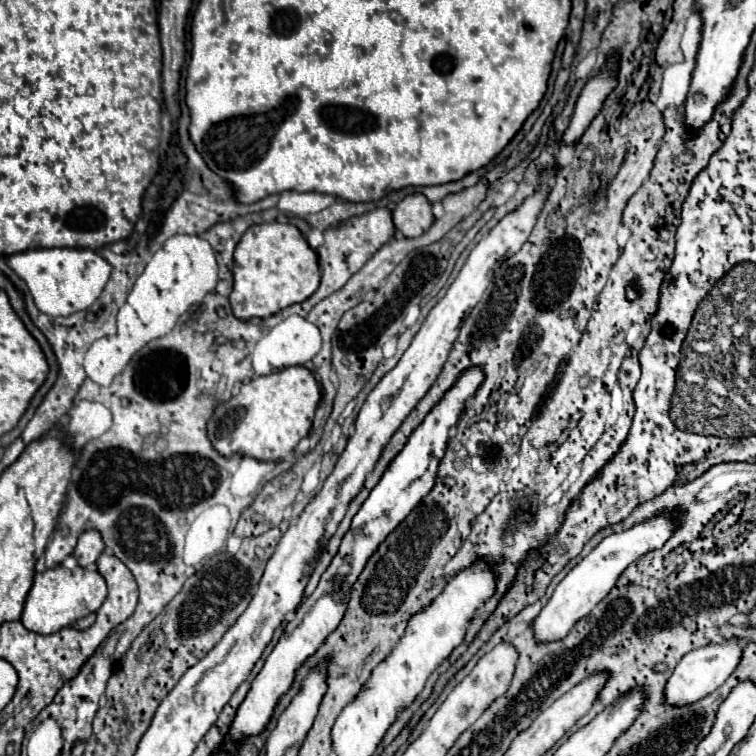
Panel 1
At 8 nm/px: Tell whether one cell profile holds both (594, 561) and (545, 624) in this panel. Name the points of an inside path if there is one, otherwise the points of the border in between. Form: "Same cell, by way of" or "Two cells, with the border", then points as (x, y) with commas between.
Same cell, by way of (568, 594)

